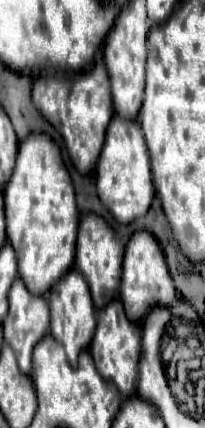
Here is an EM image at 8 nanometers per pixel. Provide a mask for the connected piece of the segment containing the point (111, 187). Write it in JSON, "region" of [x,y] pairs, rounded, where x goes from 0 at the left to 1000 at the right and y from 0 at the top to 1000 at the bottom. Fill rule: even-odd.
{"region":[[[546,271],[468,402],[478,402],[478,421],[468,421],[478,458],[576,519],[624,523],[654,509],[712,500],[751,458],[751,430],[732,402],[722,341],[693,299],[663,280],[605,280],[595,271]]]}

